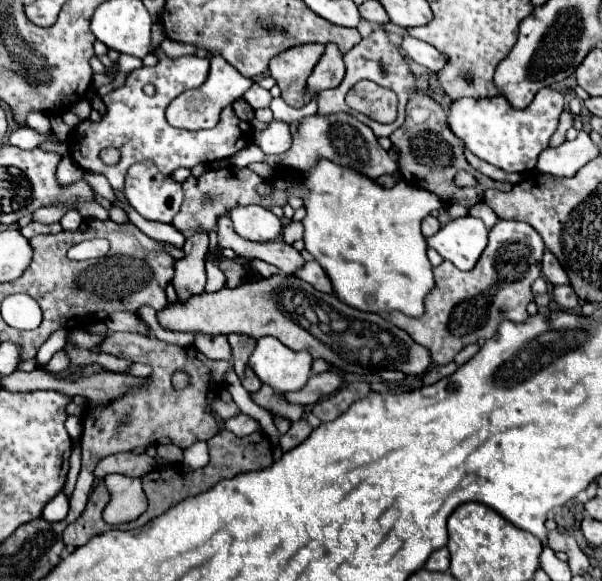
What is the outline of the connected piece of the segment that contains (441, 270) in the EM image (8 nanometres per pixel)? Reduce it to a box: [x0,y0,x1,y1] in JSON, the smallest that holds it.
[387,219,543,363]

